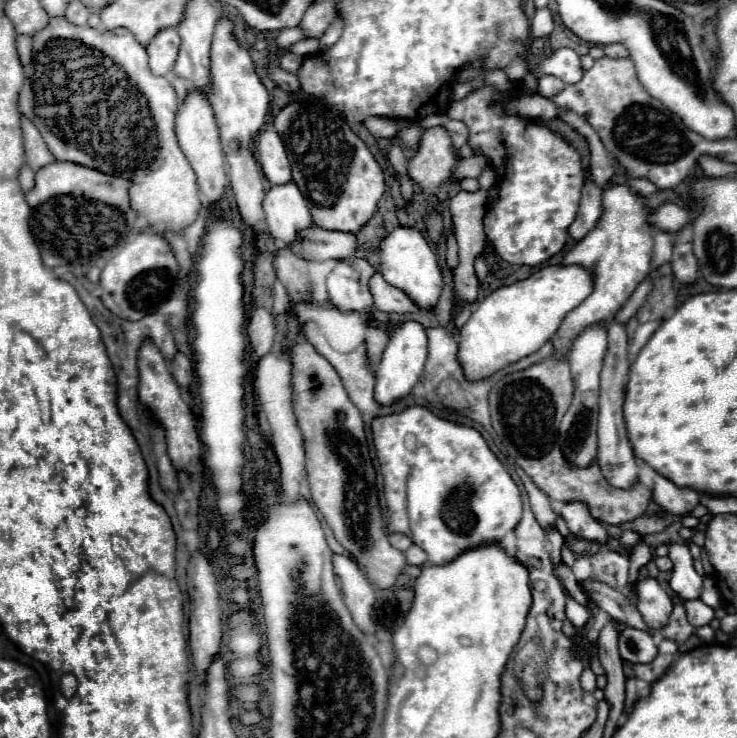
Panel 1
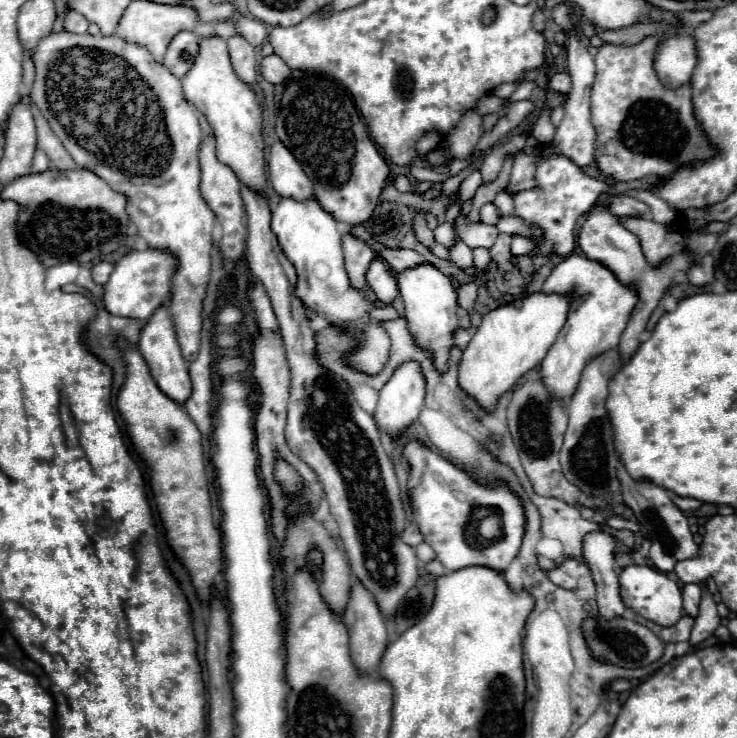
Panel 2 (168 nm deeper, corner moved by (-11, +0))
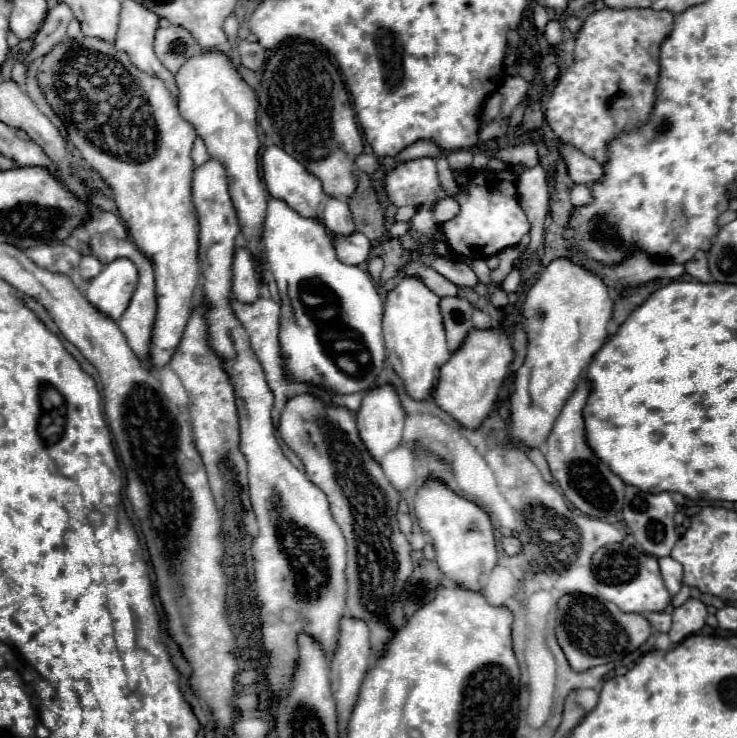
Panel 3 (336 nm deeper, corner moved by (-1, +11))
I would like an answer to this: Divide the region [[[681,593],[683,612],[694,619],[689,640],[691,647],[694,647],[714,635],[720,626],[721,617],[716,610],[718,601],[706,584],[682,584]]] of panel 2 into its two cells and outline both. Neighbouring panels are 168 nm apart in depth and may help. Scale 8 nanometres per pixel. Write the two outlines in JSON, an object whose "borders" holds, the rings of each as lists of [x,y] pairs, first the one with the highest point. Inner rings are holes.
{"borders":[[[[695,583],[682,584],[681,593],[683,600],[683,612],[692,618],[696,617],[696,615],[698,615],[701,600],[701,586]]],[[[701,585],[701,600],[698,615],[693,617],[694,623],[690,633],[689,644],[691,647],[697,646],[708,637],[714,635],[717,627],[720,626],[720,619],[717,608],[717,599],[712,595],[708,586]]]]}

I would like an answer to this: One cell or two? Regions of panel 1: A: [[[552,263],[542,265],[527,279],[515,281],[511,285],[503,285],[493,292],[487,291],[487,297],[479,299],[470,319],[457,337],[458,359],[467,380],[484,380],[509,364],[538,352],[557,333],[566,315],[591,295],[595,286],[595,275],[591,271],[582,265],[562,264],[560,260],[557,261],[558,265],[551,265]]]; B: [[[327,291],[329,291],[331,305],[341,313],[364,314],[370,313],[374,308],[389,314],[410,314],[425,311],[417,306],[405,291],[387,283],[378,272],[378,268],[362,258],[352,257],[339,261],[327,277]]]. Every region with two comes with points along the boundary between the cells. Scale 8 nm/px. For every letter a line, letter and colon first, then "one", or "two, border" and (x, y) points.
A: one
B: two, border (377, 271), (368, 281), (368, 287), (375, 307)

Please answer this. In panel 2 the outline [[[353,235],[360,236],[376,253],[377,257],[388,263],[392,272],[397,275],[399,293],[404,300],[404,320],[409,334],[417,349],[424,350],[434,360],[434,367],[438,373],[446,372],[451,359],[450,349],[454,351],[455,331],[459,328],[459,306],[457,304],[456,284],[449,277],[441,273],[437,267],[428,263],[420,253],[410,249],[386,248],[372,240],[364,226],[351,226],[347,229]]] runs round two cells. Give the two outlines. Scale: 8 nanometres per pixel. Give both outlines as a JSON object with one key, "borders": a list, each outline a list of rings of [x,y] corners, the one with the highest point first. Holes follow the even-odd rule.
{"borders":[[[[351,226],[348,227],[347,230],[352,232],[353,235],[360,236],[364,239],[364,241],[372,247],[376,256],[384,259],[385,263],[388,263],[389,267],[392,269],[392,272],[395,272],[396,274],[417,267],[417,265],[427,263],[426,259],[416,251],[402,248],[392,249],[380,245],[377,241],[372,240],[364,226]]],[[[430,263],[417,265],[397,275],[399,293],[404,300],[404,320],[417,349],[424,350],[434,360],[438,373],[446,372],[451,359],[450,349],[454,351],[455,331],[459,328],[459,306],[457,304],[456,284]]]]}

